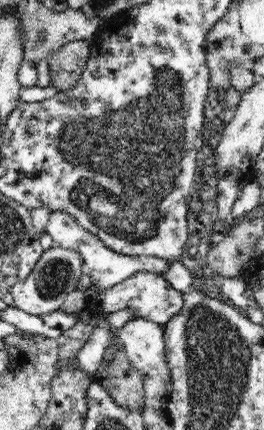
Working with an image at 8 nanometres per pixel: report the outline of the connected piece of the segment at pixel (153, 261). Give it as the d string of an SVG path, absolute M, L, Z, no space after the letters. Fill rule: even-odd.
M54 211L49 214L45 233L49 234L56 244L80 253L83 258L82 270L89 274L91 285L97 286L101 291L112 288L114 284L120 284L122 280L126 280L128 276L132 276L135 272L148 271L160 274L169 267L169 260L164 260L163 258L156 258L155 256L124 256L119 252L114 252L97 236L89 233L80 224L76 223L76 219L72 215L62 211Z

